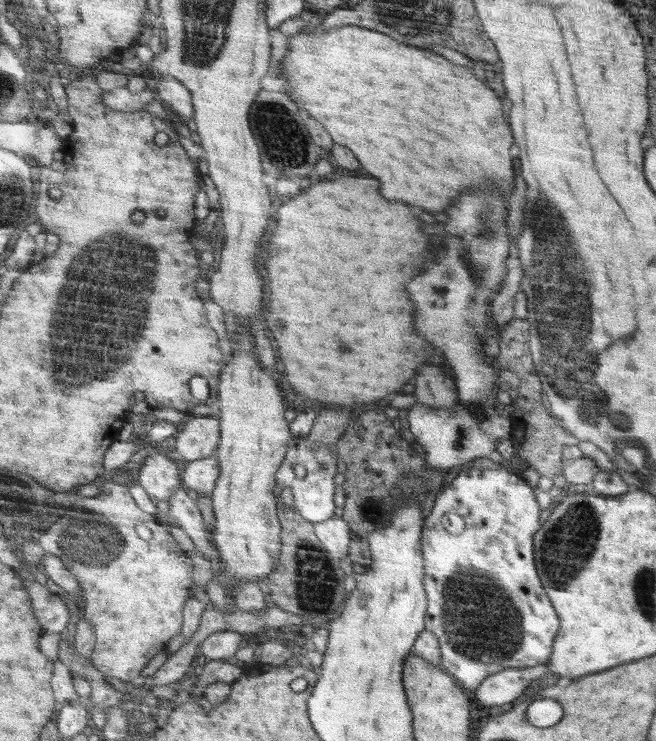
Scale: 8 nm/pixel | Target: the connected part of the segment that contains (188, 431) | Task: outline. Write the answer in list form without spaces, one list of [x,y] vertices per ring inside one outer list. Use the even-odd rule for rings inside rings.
[[[189,416],[180,426],[176,438],[176,452],[188,463],[210,457],[219,446],[218,420],[207,416]]]

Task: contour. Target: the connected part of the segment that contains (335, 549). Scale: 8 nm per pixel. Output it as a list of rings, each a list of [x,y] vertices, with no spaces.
[[[337,515],[314,524],[315,535],[334,559],[344,559],[350,546],[352,534],[346,521]]]

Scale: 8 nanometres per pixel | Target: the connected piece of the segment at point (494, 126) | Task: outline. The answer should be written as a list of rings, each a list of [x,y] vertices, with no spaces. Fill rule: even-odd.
[[[317,22],[307,26],[306,31],[300,30],[299,33],[287,36],[286,42],[287,52],[282,58],[279,76],[285,78],[290,86],[287,95],[296,104],[300,104],[314,120],[318,120],[336,144],[342,144],[354,152],[354,156],[358,158],[362,168],[366,168],[374,178],[380,180],[380,184],[384,184],[384,196],[388,196],[388,200],[404,200],[404,202],[418,204],[426,210],[438,212],[438,210],[444,210],[450,204],[450,200],[454,196],[458,196],[460,192],[464,192],[466,188],[476,188],[480,184],[496,184],[498,188],[504,188],[504,192],[506,192],[514,186],[514,168],[512,168],[512,158],[510,158],[510,146],[514,144],[514,138],[504,120],[500,98],[490,88],[486,88],[484,82],[476,80],[474,74],[470,72],[470,68],[454,66],[446,58],[436,56],[428,50],[398,44],[396,40],[392,40],[380,32],[354,25],[323,29],[320,22]]]

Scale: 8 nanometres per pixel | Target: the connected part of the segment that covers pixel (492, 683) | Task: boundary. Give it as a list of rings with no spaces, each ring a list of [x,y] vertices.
[[[547,663],[525,669],[504,669],[495,675],[487,676],[474,692],[478,704],[482,706],[502,706],[516,700],[528,684],[542,678],[549,668]]]

